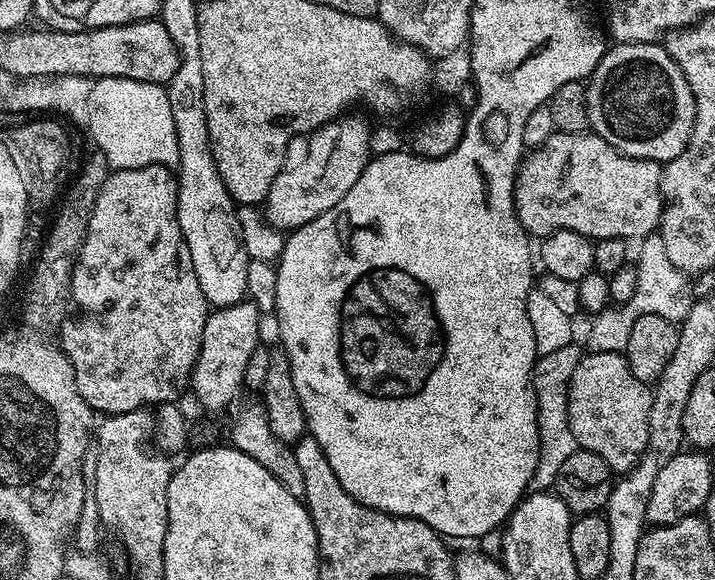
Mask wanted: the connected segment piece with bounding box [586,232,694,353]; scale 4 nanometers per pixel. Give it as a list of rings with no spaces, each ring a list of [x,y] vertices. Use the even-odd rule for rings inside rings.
[[[652,233],[641,239],[638,258],[634,260],[636,272],[636,290],[632,298],[624,303],[606,308],[599,313],[591,323],[590,334],[587,337],[589,347],[596,352],[619,352],[621,353],[626,342],[629,341],[631,327],[643,314],[658,314],[668,321],[680,324],[686,314],[689,313],[689,306],[694,299],[686,289],[688,282],[685,273],[679,272],[670,262],[666,255],[666,248],[663,246],[659,233]]]

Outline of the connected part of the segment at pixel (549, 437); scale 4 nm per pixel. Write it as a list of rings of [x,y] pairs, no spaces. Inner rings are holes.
[[[575,343],[559,348],[551,354],[538,356],[531,382],[536,392],[536,422],[539,424],[539,458],[538,466],[532,475],[531,487],[537,491],[547,491],[556,483],[556,476],[566,459],[579,449],[569,426],[569,380],[574,374],[574,367],[578,364],[583,351]]]

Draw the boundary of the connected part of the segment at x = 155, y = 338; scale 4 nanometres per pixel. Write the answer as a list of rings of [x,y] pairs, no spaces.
[[[151,164],[141,168],[122,168],[113,171],[104,180],[102,190],[94,202],[94,210],[90,214],[90,222],[86,230],[86,238],[80,247],[80,254],[75,264],[72,265],[70,277],[70,300],[76,303],[80,313],[71,320],[65,319],[59,325],[59,347],[74,370],[74,382],[78,386],[78,394],[92,408],[93,413],[117,416],[135,408],[148,408],[169,402],[179,401],[180,391],[189,387],[192,378],[192,367],[196,364],[198,350],[202,342],[202,330],[208,327],[208,313],[210,305],[202,294],[202,286],[198,286],[198,278],[194,278],[194,266],[190,262],[190,250],[184,241],[182,230],[178,226],[176,217],[176,186],[178,180],[171,167],[162,164]]]

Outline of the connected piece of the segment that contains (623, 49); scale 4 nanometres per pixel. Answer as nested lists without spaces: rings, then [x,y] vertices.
[[[613,43],[598,62],[591,76],[586,81],[586,110],[588,128],[601,136],[610,146],[622,154],[639,160],[654,160],[663,166],[669,160],[678,158],[690,142],[696,118],[696,96],[686,82],[686,74],[674,62],[674,58],[664,49],[663,43],[617,44]]]

